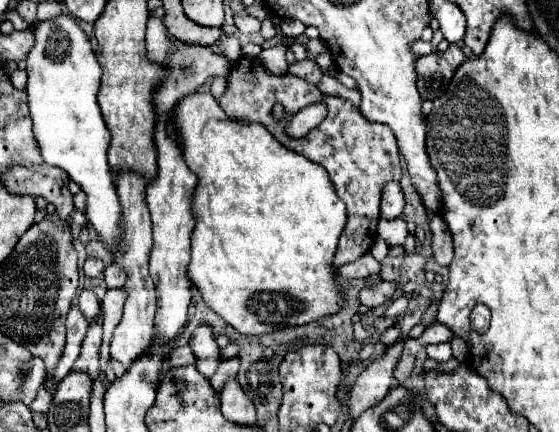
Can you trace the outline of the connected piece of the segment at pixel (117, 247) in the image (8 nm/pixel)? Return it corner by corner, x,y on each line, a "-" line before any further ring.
71,16
39,22
33,30
35,48
27,56
27,94
33,120
33,134
39,142
41,156
49,166
57,166
85,192
85,218
99,234
111,256
123,252
123,208
115,190
115,178
107,162
109,130
101,118
97,90
101,66
91,50
87,34

